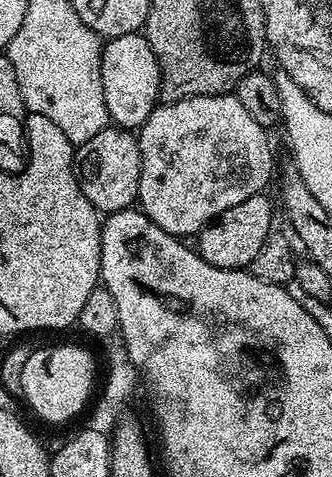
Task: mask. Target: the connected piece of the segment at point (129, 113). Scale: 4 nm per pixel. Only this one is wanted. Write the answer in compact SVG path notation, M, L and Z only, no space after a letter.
M133 32L123 36L111 36L102 46L102 81L104 82L104 102L108 106L111 121L117 127L127 130L141 128L143 122L153 114L160 103L162 91L162 71L158 65L156 54L152 54L152 46L145 35Z

